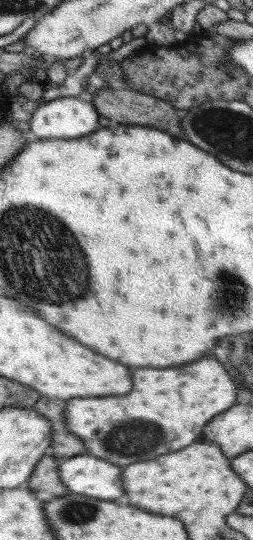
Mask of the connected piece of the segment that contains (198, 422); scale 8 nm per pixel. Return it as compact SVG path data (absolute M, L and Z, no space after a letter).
M201 359L189 365L169 367L169 369L137 369L133 373L131 393L119 395L119 397L71 398L65 400L63 415L65 415L67 430L83 440L85 453L125 467L137 461L155 459L159 455L165 455L195 443L201 437L203 427L211 421L211 418L227 411L236 401L235 383L229 377L229 373L223 369L223 365L217 359Z

